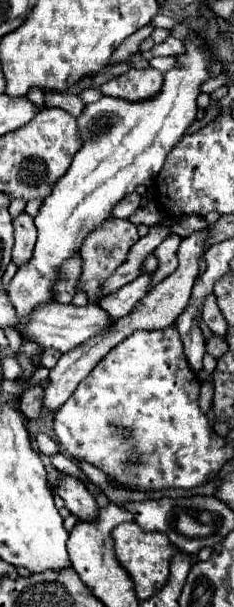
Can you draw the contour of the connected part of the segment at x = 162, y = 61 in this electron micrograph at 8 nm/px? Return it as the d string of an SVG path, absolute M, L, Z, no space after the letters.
M158 56L158 58L152 58L150 60L150 66L156 68L156 70L160 70L162 74L166 74L168 70L178 68L180 64L178 64L178 58L176 56Z

